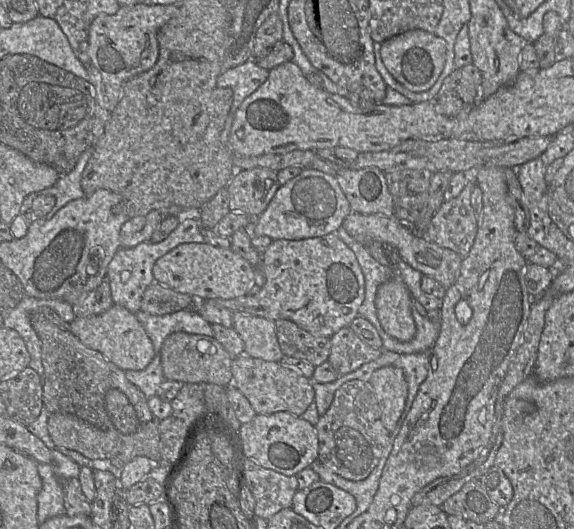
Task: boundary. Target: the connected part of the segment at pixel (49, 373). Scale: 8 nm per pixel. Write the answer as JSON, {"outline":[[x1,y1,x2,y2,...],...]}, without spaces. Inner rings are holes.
{"outline":[[31,313,30,324,41,341,41,360,44,369,42,376,42,403,49,413,67,413,99,428,103,431,115,433,121,441,120,452,110,459,90,460,88,467,92,470,109,470,120,478,120,469,134,457,144,456,153,464,159,464,158,419,156,419,147,405,145,395,126,377,125,372,106,360,102,354,85,346,71,332,60,329,42,313]]}

